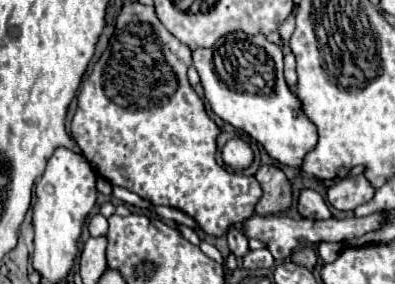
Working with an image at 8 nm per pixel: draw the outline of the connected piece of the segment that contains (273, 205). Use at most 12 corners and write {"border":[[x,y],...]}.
{"border":[[261,166],[255,178],[263,188],[255,212],[287,212],[293,188],[277,166]]}

